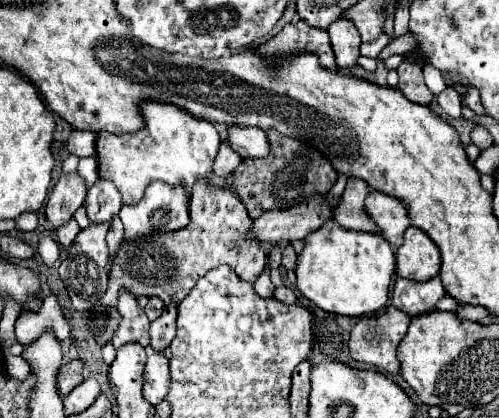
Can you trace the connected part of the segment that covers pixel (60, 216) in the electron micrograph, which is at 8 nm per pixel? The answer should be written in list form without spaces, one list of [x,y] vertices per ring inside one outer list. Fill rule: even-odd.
[[[78,174],[60,176],[48,198],[48,204],[44,208],[46,220],[54,228],[62,226],[64,222],[68,222],[74,216],[76,208],[84,202],[84,198],[86,198],[86,186]]]

